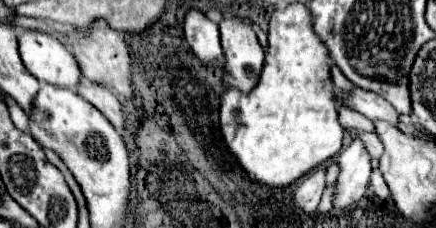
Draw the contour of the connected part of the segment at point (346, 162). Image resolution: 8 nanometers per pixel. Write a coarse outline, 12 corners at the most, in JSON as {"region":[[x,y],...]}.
{"region":[[358,137],[338,155],[334,207],[362,199],[370,155]]}

